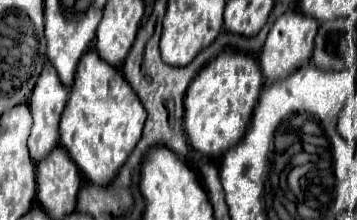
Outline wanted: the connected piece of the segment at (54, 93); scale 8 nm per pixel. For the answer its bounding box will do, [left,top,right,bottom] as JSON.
[28,62,68,162]

